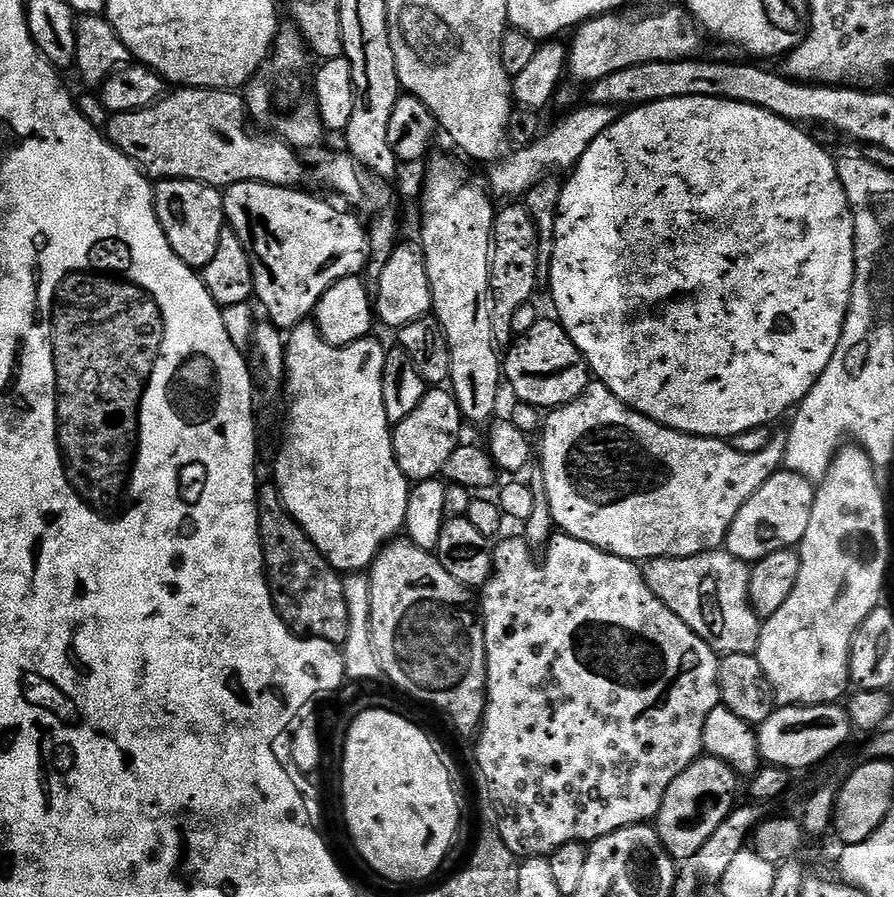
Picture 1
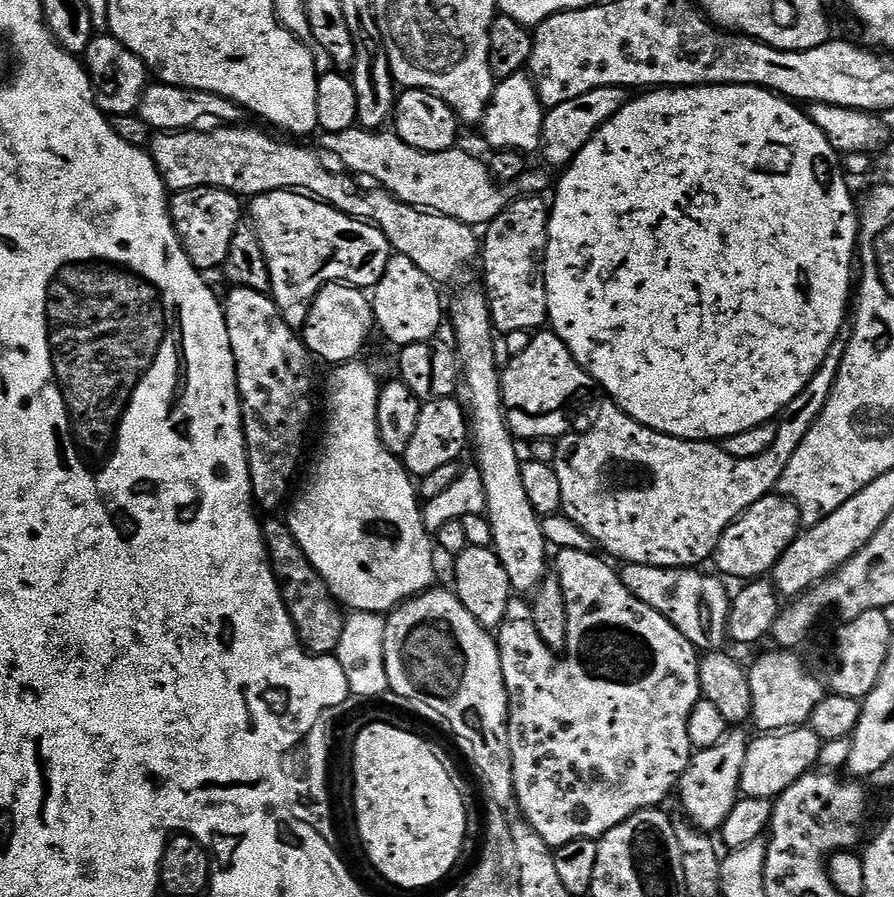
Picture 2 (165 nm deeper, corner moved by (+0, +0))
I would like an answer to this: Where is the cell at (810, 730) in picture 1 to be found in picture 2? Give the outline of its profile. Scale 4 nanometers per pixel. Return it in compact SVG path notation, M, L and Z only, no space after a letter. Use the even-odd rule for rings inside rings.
M811 727L786 728L782 732L765 732L757 735L757 737L757 740L755 737L749 743L748 749L746 750L746 762L742 762L740 790L744 796L772 800L783 794L795 780L802 778L806 773L813 771L817 767L822 741L818 738L818 734L812 732Z

